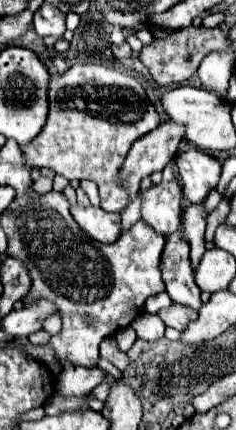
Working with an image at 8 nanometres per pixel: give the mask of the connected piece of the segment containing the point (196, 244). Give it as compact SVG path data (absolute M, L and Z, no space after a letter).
M185 207L183 211L183 219L181 219L181 239L185 239L191 245L191 267L193 271L197 271L199 261L203 257L205 251L205 207Z

